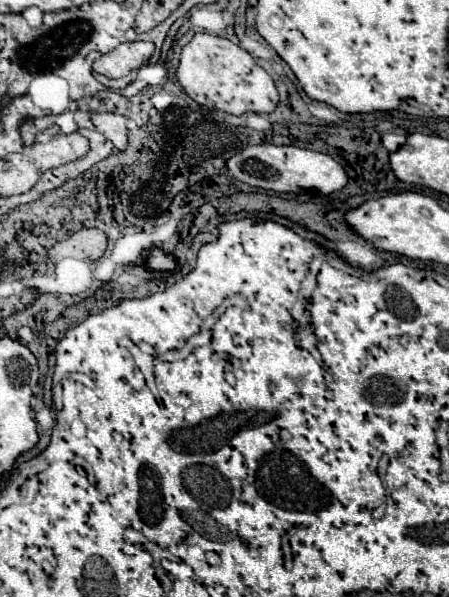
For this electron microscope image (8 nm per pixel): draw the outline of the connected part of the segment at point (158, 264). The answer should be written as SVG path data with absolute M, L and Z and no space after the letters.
M152 247L146 255L146 261L144 261L144 269L146 271L174 271L178 261L178 257L174 253L166 253L164 249L158 249L158 247Z

